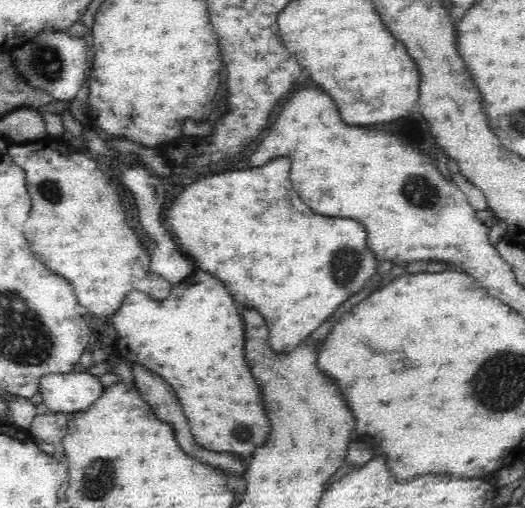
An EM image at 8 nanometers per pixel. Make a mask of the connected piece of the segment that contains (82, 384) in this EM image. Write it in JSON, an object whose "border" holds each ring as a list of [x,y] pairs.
{"border":[[[74,370],[66,374],[48,374],[40,380],[40,392],[43,403],[50,413],[84,411],[104,391],[97,377]]]}

